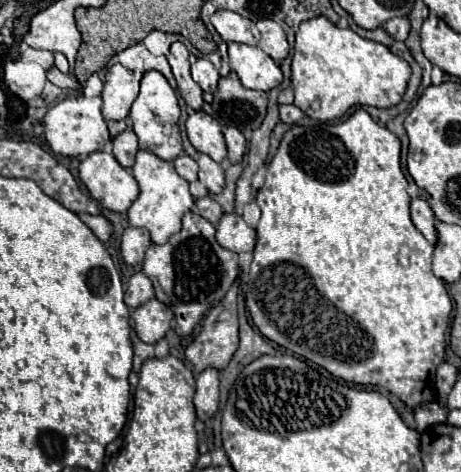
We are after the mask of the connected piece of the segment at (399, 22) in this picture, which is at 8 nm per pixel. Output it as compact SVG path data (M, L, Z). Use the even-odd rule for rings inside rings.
M392 17L390 21L386 21L384 29L396 39L396 41L406 41L408 31L410 31L410 23L406 17Z

